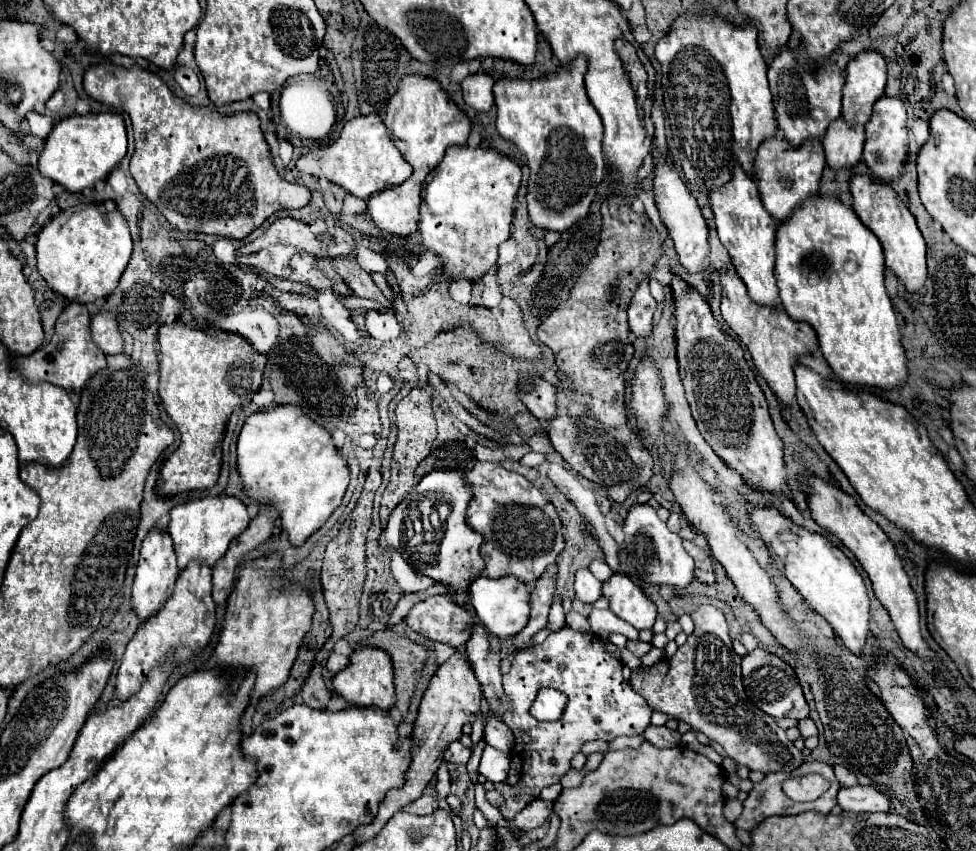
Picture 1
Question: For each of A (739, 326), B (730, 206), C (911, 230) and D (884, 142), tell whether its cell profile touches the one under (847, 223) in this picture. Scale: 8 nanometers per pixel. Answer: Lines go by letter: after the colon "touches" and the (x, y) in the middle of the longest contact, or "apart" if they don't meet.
A: touches (805, 322)
B: touches (774, 266)
C: touches (872, 233)
D: apart

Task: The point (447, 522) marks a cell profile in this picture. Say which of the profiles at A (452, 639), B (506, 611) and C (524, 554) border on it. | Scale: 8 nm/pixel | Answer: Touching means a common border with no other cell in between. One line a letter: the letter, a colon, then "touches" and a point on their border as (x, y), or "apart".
A: touches (456, 601)
B: touches (468, 588)
C: touches (470, 526)

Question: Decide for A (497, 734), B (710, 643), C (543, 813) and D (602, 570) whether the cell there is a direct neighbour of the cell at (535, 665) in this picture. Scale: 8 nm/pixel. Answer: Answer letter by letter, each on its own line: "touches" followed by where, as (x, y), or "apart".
A: touches (512, 733)
B: touches (640, 695)
C: touches (522, 808)
D: apart

